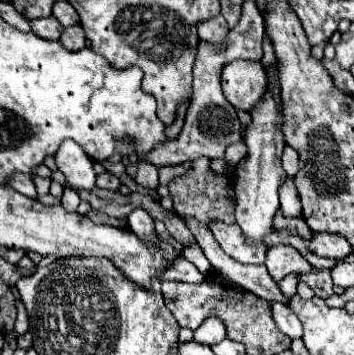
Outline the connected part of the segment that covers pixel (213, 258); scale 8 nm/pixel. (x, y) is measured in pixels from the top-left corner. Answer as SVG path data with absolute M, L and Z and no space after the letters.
M193 218L186 219L186 225L199 243L199 247L203 249L209 263L213 265L213 269L217 273L221 273L221 277L233 281L235 285L241 285L243 289L255 293L261 299L287 303L285 297L281 297L281 291L277 289L275 281L269 277L265 265L243 265L243 263L233 261L219 247L219 243L215 241L215 237L213 237L213 233L209 231L207 225L203 225L203 223Z

